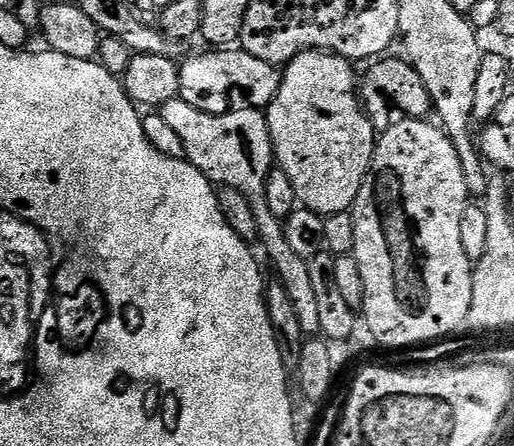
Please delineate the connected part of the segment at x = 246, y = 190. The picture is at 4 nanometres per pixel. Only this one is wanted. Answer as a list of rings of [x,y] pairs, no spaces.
[[[180,97],[161,105],[159,112],[165,123],[180,136],[185,146],[186,160],[191,165],[205,174],[213,185],[233,187],[249,200],[253,215],[257,218],[260,246],[271,256],[274,272],[278,273],[276,276],[294,305],[298,319],[305,319],[307,309],[317,308],[308,265],[290,246],[280,218],[273,215],[265,198],[265,183],[275,165],[266,114],[259,109],[246,109],[229,111],[225,115],[209,115]]]

